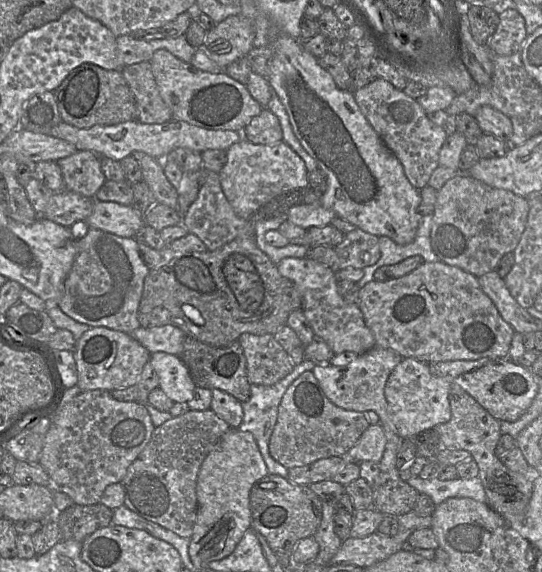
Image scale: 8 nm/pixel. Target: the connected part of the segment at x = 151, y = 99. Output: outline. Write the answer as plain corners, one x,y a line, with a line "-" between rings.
150,61
128,65
121,71
135,97
139,122
160,124
173,118
160,94

